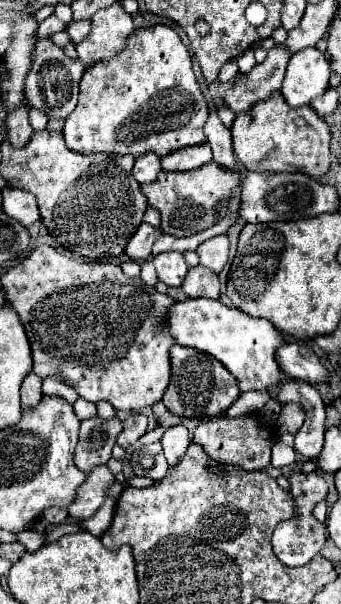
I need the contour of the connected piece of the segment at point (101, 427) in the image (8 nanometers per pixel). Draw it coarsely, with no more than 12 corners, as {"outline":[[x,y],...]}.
{"outline":[[124,422],[80,424],[74,462],[82,472],[106,464]]}

